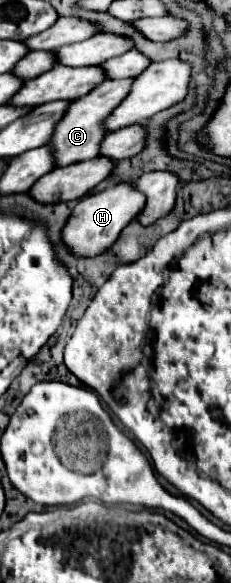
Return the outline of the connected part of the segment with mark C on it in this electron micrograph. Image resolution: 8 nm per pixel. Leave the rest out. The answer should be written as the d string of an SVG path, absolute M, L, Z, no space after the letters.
M107 78L103 84L99 84L95 90L91 90L91 94L71 102L69 110L57 124L57 130L51 138L51 144L55 146L57 166L67 166L73 162L81 162L81 160L99 156L99 142L107 136L107 130L103 130L103 118L107 118L107 114L111 114L111 110L115 110L115 106L119 106L119 102L123 102L123 98L127 96L127 90L131 90L131 82L135 82L135 78L123 78L123 80Z

